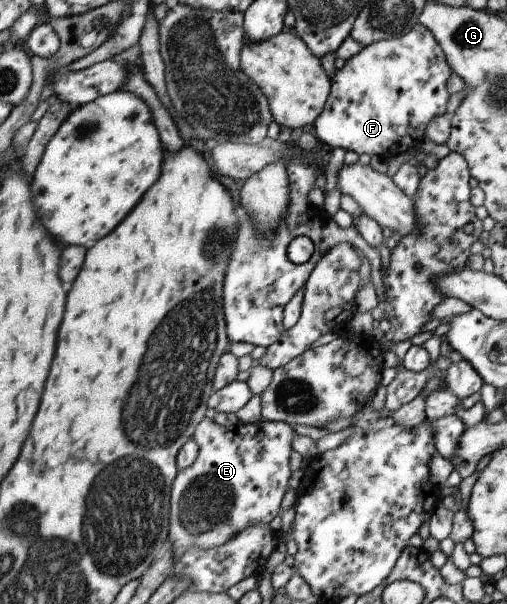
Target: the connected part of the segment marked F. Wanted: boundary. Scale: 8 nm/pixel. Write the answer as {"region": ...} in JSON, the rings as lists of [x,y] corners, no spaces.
{"region":[[[418,23],[414,24],[410,31],[404,32],[401,36],[394,38],[375,41],[370,45],[364,46],[357,54],[346,60],[345,65],[336,70],[334,77],[329,80],[329,94],[326,98],[325,105],[318,117],[313,121],[313,128],[315,137],[323,145],[326,150],[341,147],[345,151],[354,151],[360,155],[377,155],[381,158],[388,158],[391,154],[405,153],[412,149],[418,148],[418,141],[422,139],[425,133],[425,125],[434,117],[444,114],[446,107],[446,100],[449,94],[446,92],[446,79],[451,73],[451,69],[446,63],[445,57],[441,51],[441,47],[436,43],[434,36],[424,27]]]}

